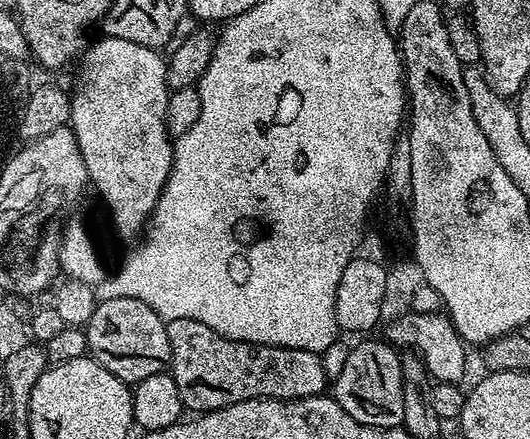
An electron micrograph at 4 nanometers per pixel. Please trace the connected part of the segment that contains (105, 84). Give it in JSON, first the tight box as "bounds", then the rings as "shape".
{"bounds":[69,34,173,241],"shape":[[[106,34],[100,37],[84,47],[78,61],[79,77],[75,80],[75,92],[70,93],[69,127],[77,138],[90,187],[99,191],[104,206],[111,211],[120,238],[134,241],[151,219],[159,197],[157,190],[163,189],[171,169],[173,140],[167,135],[167,62],[149,46]]]}

